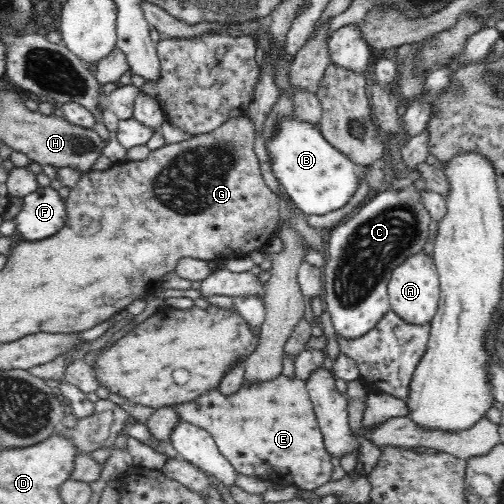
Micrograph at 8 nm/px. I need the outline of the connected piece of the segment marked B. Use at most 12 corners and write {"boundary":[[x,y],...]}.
{"boundary":[[286,120],[271,166],[305,216],[344,207],[358,165],[318,129]]}

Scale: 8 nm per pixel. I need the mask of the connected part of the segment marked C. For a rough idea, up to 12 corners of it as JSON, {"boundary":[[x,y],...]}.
{"boundary":[[413,184],[331,229],[324,310],[358,340],[434,234]]}

